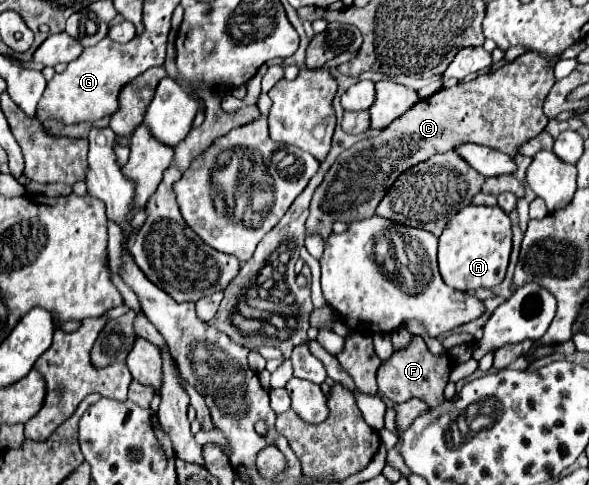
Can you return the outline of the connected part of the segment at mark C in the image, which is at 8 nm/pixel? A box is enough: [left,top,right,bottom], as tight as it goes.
[306,52,554,238]

